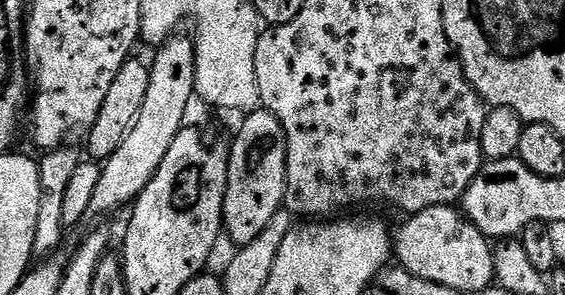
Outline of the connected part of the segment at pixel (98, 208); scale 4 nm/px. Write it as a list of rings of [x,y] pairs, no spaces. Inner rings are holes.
[[[176,33],[165,43],[158,44],[155,60],[150,60],[149,90],[145,92],[145,105],[141,105],[141,117],[137,117],[137,125],[121,141],[117,153],[109,157],[103,164],[101,181],[97,181],[97,189],[93,193],[93,201],[89,201],[88,216],[111,215],[123,206],[134,204],[139,194],[153,181],[161,161],[165,161],[165,153],[169,153],[169,145],[173,145],[173,137],[188,122],[187,106],[195,93],[195,40]]]

